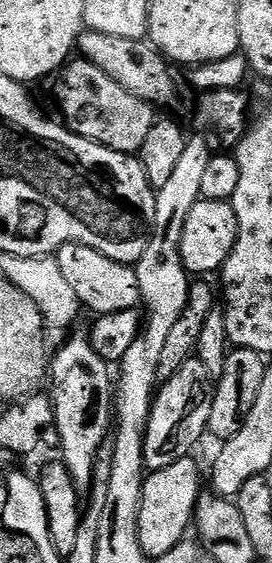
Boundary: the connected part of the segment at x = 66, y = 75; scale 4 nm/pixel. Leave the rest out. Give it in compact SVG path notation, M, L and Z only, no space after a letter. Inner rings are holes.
M68 60L62 77L63 81L55 85L55 97L59 100L60 107L63 108L62 120L67 128L72 131L80 128L79 97L83 97L83 105L88 109L86 137L113 151L138 154L153 124L152 106L140 101L138 97L129 95L129 91L125 91L116 81L109 79L109 75L105 75L105 71L101 71L91 61Z

